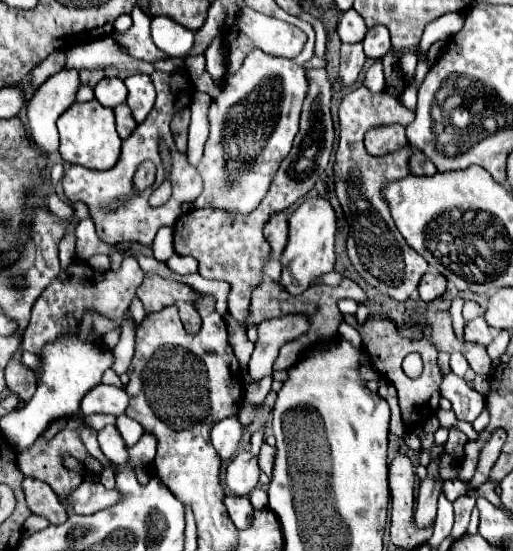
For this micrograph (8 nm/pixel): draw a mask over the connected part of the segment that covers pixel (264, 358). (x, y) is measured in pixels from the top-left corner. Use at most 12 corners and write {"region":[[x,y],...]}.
{"region":[[304,315],[260,323],[248,363],[254,383],[272,373],[278,349],[308,329]]}

